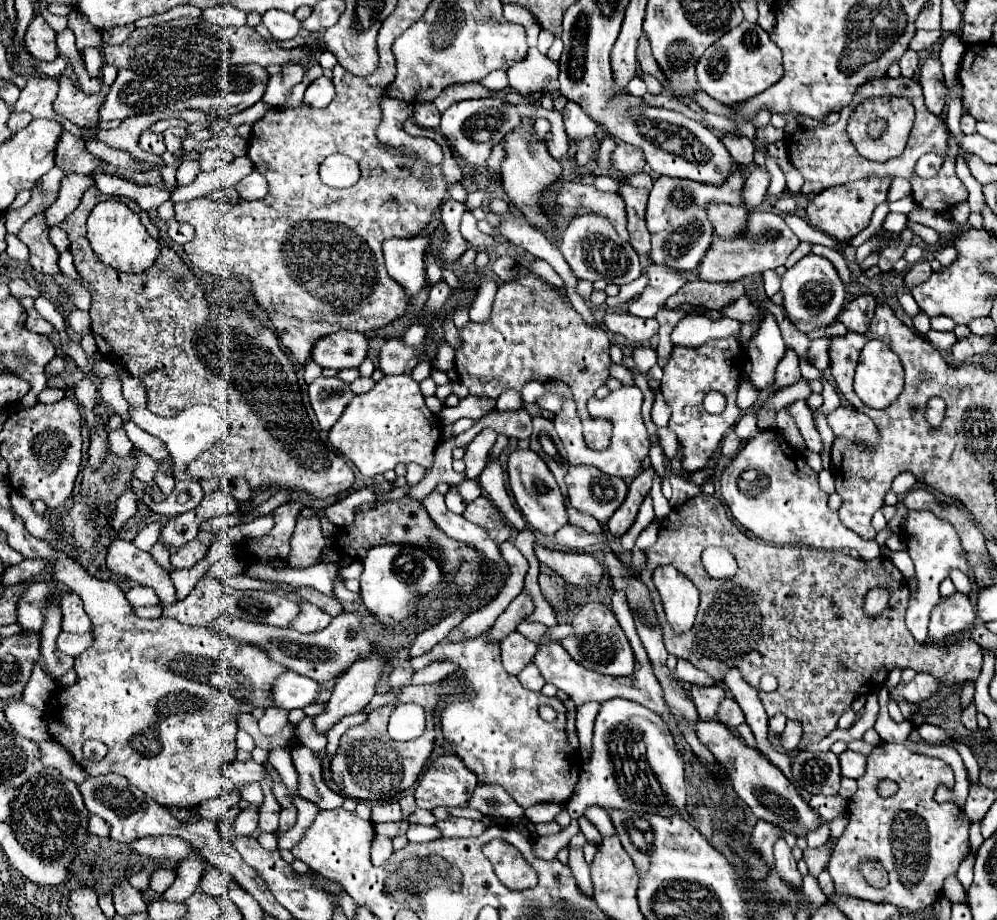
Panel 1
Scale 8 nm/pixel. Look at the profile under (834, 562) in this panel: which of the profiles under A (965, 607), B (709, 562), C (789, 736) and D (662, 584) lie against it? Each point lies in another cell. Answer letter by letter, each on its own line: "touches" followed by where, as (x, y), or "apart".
A: touches (935, 642)
B: touches (731, 556)
C: touches (801, 730)
D: touches (661, 599)

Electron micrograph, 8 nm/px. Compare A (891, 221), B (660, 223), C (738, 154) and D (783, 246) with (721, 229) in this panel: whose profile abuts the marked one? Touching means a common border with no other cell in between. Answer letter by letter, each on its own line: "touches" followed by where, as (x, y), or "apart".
A: apart
B: touches (717, 203)
C: apart
D: touches (739, 235)

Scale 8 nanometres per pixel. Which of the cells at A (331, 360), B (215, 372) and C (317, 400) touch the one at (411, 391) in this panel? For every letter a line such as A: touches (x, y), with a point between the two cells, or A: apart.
A: apart
B: touches (339, 453)
C: touches (342, 414)

